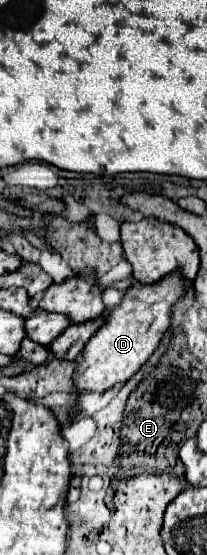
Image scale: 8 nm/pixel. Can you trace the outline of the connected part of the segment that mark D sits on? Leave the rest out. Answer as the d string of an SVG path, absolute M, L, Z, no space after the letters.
M178 274L164 278L158 284L134 284L126 290L122 302L106 314L104 324L98 332L86 342L84 358L74 370L74 386L76 394L86 392L108 392L116 384L130 380L140 366L148 360L148 356L158 348L164 332L170 326L170 312L176 300L182 298L186 282Z

